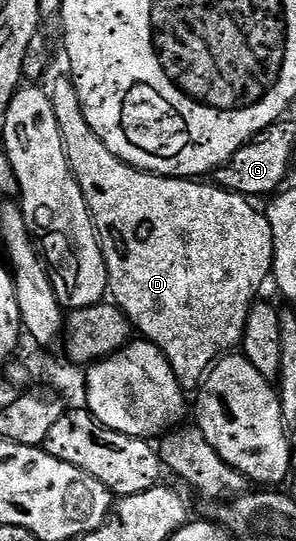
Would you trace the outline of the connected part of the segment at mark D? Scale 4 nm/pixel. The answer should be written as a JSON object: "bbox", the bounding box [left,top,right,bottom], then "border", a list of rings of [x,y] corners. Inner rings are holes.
{"bbox":[49,77,275,389],"border":[[[63,77],[63,79],[59,79],[55,83],[55,88],[50,88],[49,91],[51,97],[51,103],[55,106],[55,112],[57,113],[57,121],[59,122],[59,128],[61,129],[61,137],[63,138],[63,144],[65,145],[65,149],[67,150],[67,160],[69,161],[69,165],[71,166],[71,172],[75,174],[75,180],[79,182],[81,185],[81,193],[85,197],[85,201],[87,202],[87,207],[91,210],[91,217],[95,221],[95,226],[97,228],[97,234],[100,240],[105,241],[105,258],[109,264],[109,295],[113,300],[115,306],[120,307],[122,311],[131,319],[132,328],[142,338],[146,339],[149,343],[155,343],[157,345],[157,349],[161,349],[161,353],[167,358],[169,361],[169,365],[173,369],[173,373],[177,377],[177,381],[179,384],[183,386],[184,389],[195,389],[202,384],[203,380],[206,379],[208,371],[211,370],[212,367],[215,366],[216,363],[219,362],[220,359],[223,358],[224,355],[234,352],[236,348],[242,344],[243,334],[245,333],[245,321],[249,317],[249,313],[251,312],[252,303],[256,302],[260,298],[259,290],[263,287],[263,282],[270,280],[273,275],[273,268],[275,266],[275,246],[273,245],[273,229],[269,225],[269,221],[267,220],[266,214],[262,210],[259,211],[254,207],[252,200],[245,195],[234,195],[231,191],[224,191],[222,187],[218,185],[212,185],[210,182],[207,184],[207,181],[192,181],[189,179],[176,179],[174,177],[168,177],[166,175],[152,175],[149,171],[140,171],[137,167],[131,167],[128,163],[121,162],[116,155],[113,153],[109,153],[109,149],[105,149],[105,145],[101,141],[101,137],[97,137],[97,133],[93,133],[93,129],[89,129],[89,121],[85,121],[85,113],[81,109],[81,97],[77,97],[77,89],[75,88],[75,84],[71,82],[70,78]]]}

